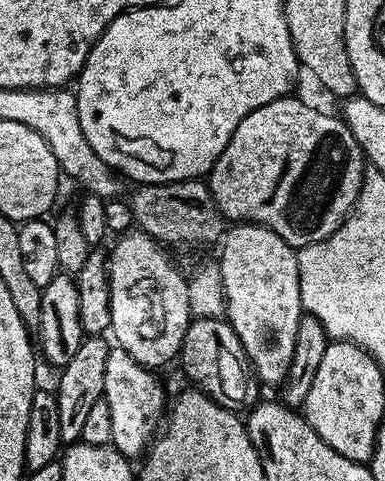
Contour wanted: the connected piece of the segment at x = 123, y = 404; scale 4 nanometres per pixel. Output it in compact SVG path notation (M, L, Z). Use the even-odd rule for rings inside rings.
M118 345L110 348L108 361L105 362L104 391L102 395L102 399L109 405L109 413L113 417L113 437L110 446L115 447L126 459L132 461L138 460L151 446L151 440L165 415L163 383L155 375L158 374L152 368L138 364L125 349Z

